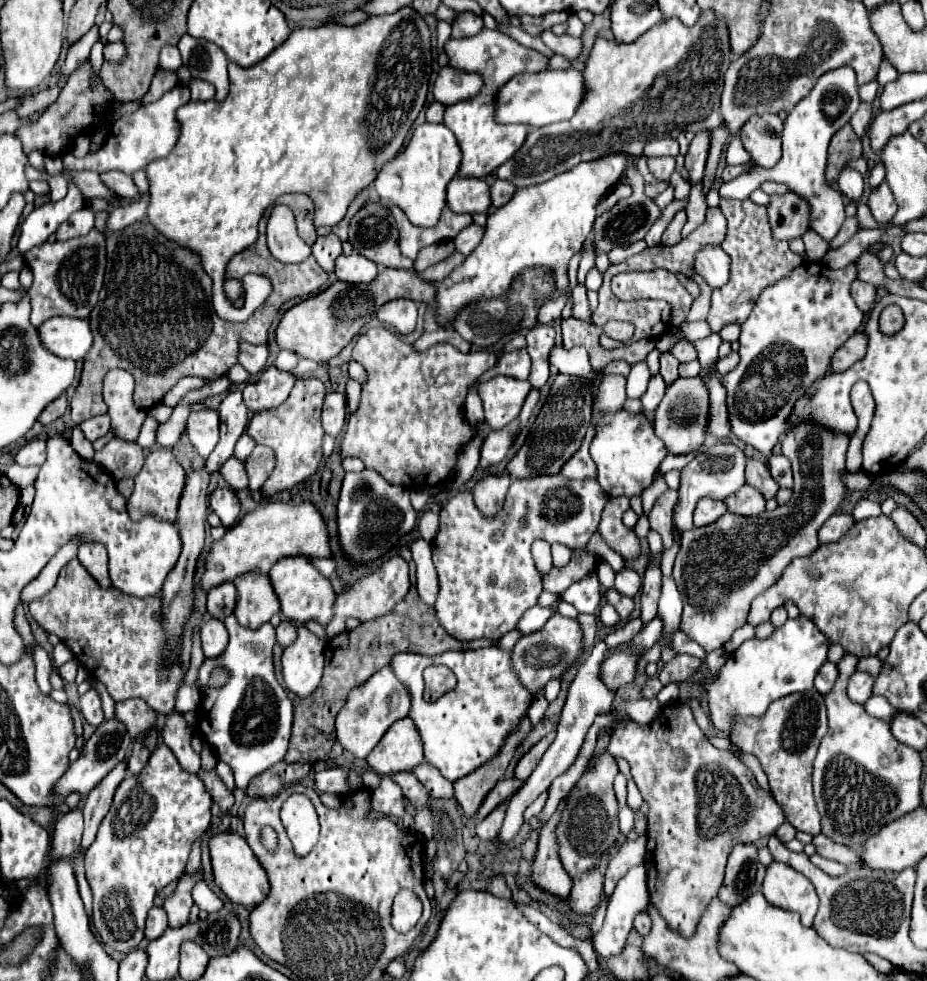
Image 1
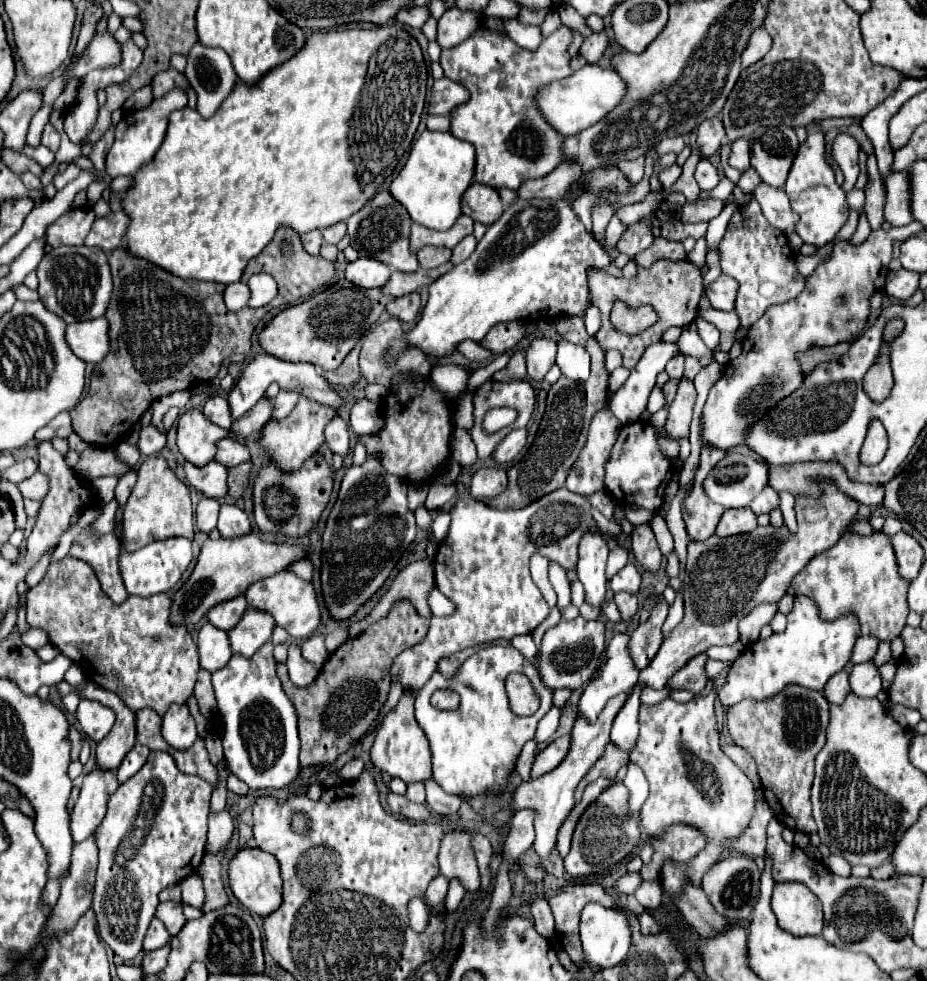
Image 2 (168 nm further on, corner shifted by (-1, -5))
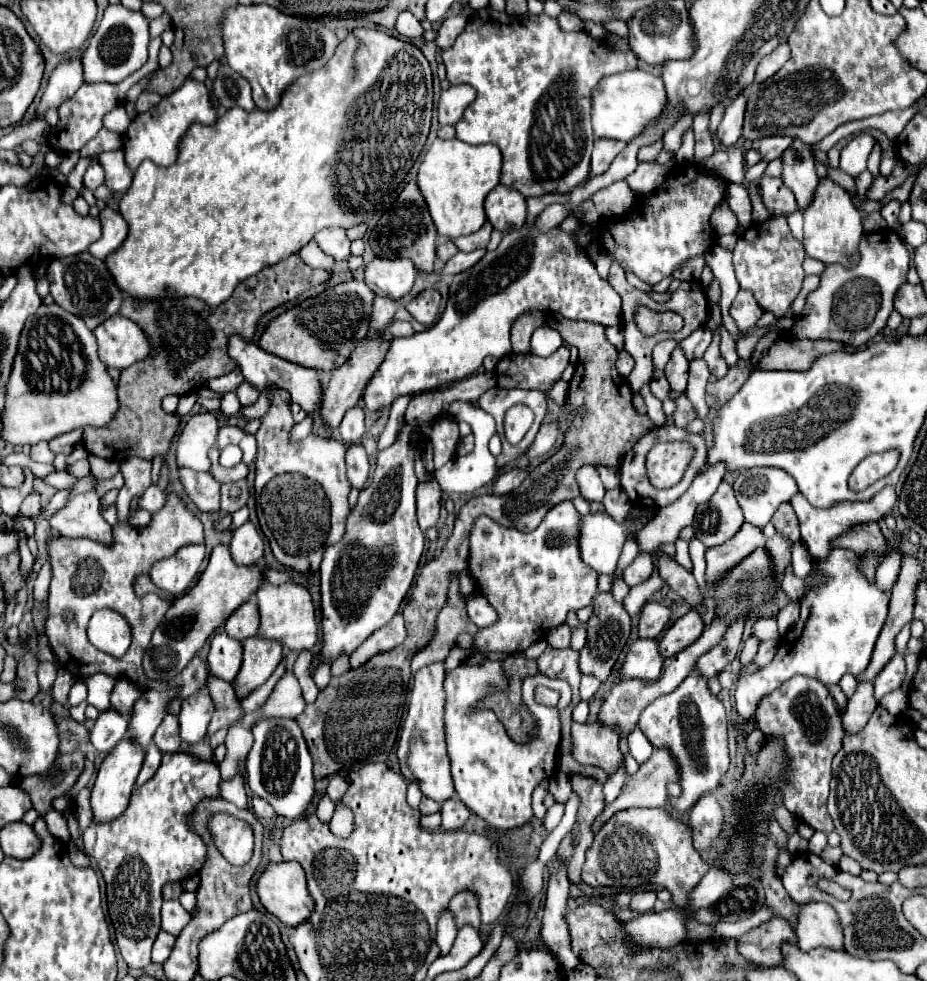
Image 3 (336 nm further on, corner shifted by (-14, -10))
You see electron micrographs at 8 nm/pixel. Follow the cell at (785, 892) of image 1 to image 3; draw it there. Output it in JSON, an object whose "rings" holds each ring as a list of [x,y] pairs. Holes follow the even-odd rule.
{"rings":[[[808,903],[800,905],[798,925],[796,925],[798,947],[810,951],[814,947],[842,949],[842,927],[836,911],[828,903]]]}

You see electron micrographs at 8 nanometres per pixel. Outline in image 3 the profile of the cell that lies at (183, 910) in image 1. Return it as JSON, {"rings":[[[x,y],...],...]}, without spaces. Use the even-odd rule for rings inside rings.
{"rings":[[[164,901],[162,905],[162,929],[172,933],[174,937],[188,925],[190,913],[180,905],[180,901]]]}

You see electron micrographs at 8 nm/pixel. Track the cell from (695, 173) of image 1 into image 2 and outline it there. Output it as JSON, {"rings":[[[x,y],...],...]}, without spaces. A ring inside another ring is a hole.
{"rings":[[[721,116],[703,120],[699,124],[699,128],[697,128],[697,144],[699,144],[699,150],[703,152],[705,158],[715,154],[721,148],[723,142],[725,142],[725,128],[723,128],[723,122],[721,122]]]}

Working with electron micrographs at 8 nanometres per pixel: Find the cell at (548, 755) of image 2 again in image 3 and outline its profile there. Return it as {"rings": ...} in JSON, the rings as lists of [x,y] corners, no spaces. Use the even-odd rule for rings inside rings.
{"rings":[[[598,721],[572,723],[570,741],[572,755],[582,765],[598,765],[610,773],[614,761],[622,761],[622,753],[618,749],[618,733]]]}

